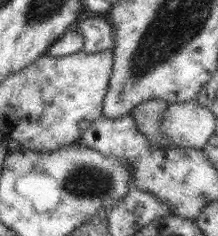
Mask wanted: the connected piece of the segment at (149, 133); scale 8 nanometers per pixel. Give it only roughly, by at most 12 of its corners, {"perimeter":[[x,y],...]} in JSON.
{"perimeter":[[147,99],[131,111],[138,131],[158,148],[161,134],[163,99]]}

